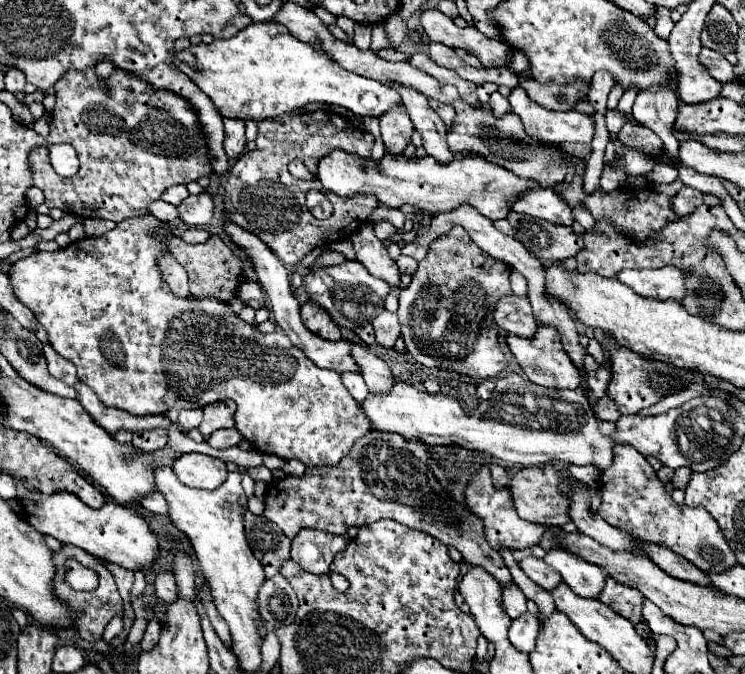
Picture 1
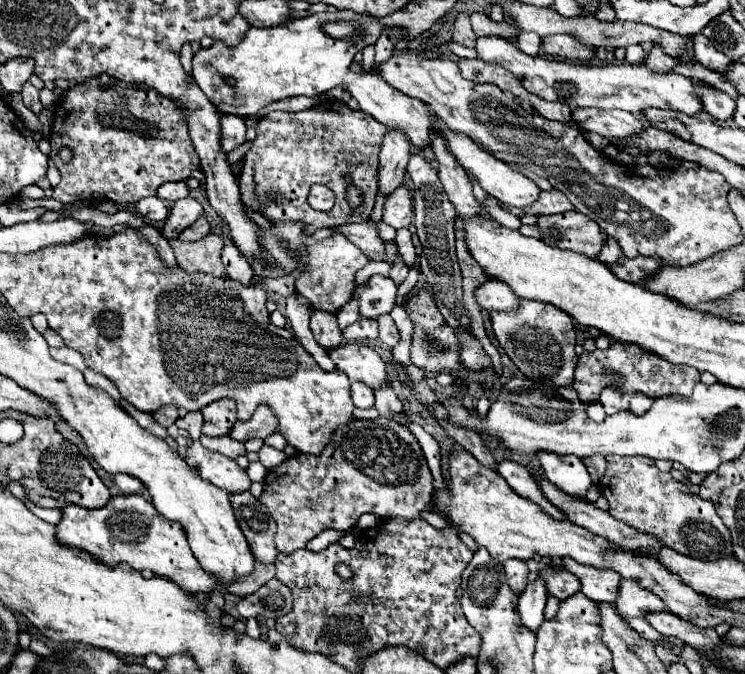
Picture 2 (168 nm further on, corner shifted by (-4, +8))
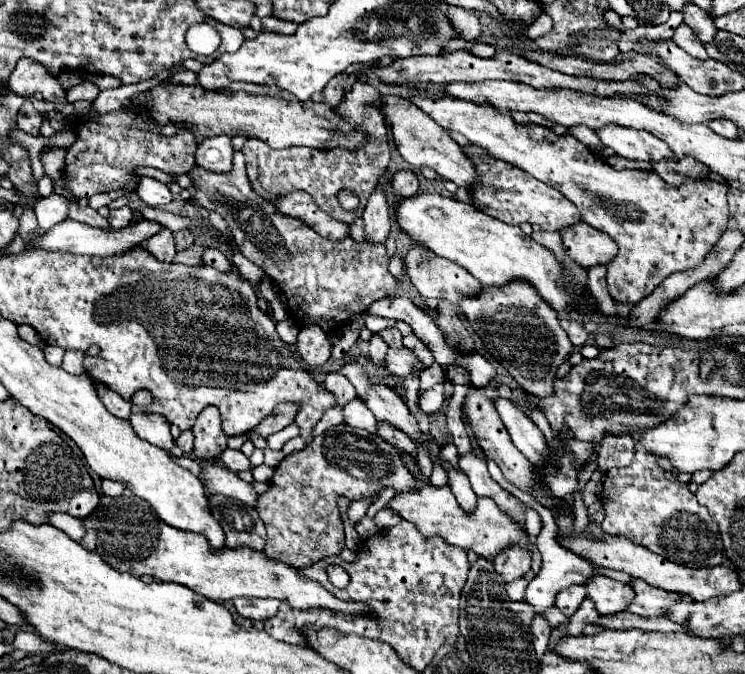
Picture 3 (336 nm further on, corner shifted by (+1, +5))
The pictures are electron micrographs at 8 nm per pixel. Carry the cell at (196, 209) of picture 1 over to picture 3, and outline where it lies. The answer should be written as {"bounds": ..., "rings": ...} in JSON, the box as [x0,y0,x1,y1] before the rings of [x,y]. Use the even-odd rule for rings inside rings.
{"bounds":[146,229,176,263],"rings":[[[164,229],[162,233],[150,237],[150,241],[146,241],[146,251],[150,251],[158,261],[166,261],[172,263],[176,249],[174,249],[174,239],[172,239],[172,231]]]}

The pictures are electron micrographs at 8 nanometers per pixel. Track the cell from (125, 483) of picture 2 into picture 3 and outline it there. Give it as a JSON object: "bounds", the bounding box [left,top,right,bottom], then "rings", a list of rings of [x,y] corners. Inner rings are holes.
{"bounds":[102,479,124,497],"rings":[[[102,479],[102,493],[108,495],[108,497],[116,497],[116,495],[122,495],[124,491],[124,485],[118,483],[118,481],[110,481],[110,479]]]}

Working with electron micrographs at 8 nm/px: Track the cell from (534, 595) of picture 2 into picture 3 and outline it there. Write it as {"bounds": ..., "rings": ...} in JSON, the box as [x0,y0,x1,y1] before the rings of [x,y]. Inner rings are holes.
{"bounds":[487,460,596,613],"rings":[[[487,460],[487,467],[493,480],[513,496],[522,499],[528,507],[532,507],[532,509],[540,515],[542,523],[544,523],[544,527],[542,527],[542,531],[540,531],[540,535],[538,535],[538,541],[536,541],[536,545],[538,545],[538,549],[540,549],[540,553],[542,553],[542,569],[540,569],[540,573],[530,581],[530,585],[528,585],[528,589],[526,589],[526,597],[524,597],[524,601],[530,603],[536,613],[542,613],[542,611],[546,611],[548,607],[554,605],[554,599],[556,599],[556,595],[558,595],[560,589],[570,587],[570,585],[584,585],[584,583],[588,583],[588,581],[596,575],[596,571],[592,569],[592,565],[590,565],[588,561],[582,561],[578,555],[568,553],[566,549],[562,549],[562,547],[558,545],[558,541],[556,541],[556,531],[558,531],[558,527],[556,527],[556,523],[554,523],[554,515],[550,513],[550,509],[546,509],[540,501],[536,501],[530,494],[520,490],[515,485],[505,480],[502,472],[494,461]]]}

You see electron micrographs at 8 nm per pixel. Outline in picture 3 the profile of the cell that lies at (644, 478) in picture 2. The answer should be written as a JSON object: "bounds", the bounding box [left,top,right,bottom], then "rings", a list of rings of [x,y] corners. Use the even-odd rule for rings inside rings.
{"bounds":[600,445,726,569],"rings":[[[636,445],[632,465],[606,473],[600,501],[606,511],[602,529],[610,535],[628,537],[636,545],[648,547],[652,553],[684,567],[700,569],[726,561],[718,525],[712,521],[708,509],[696,501],[686,483],[662,469],[656,463],[656,455],[640,445]]]}

